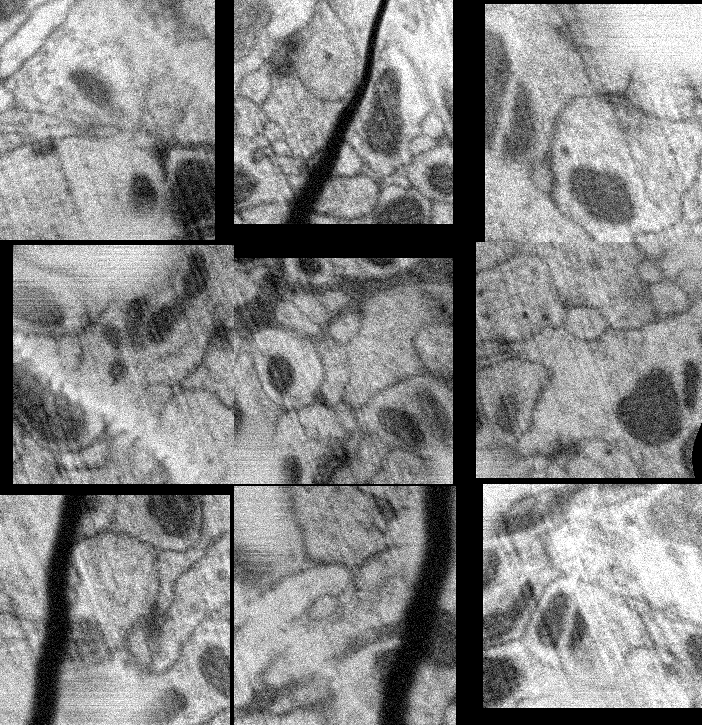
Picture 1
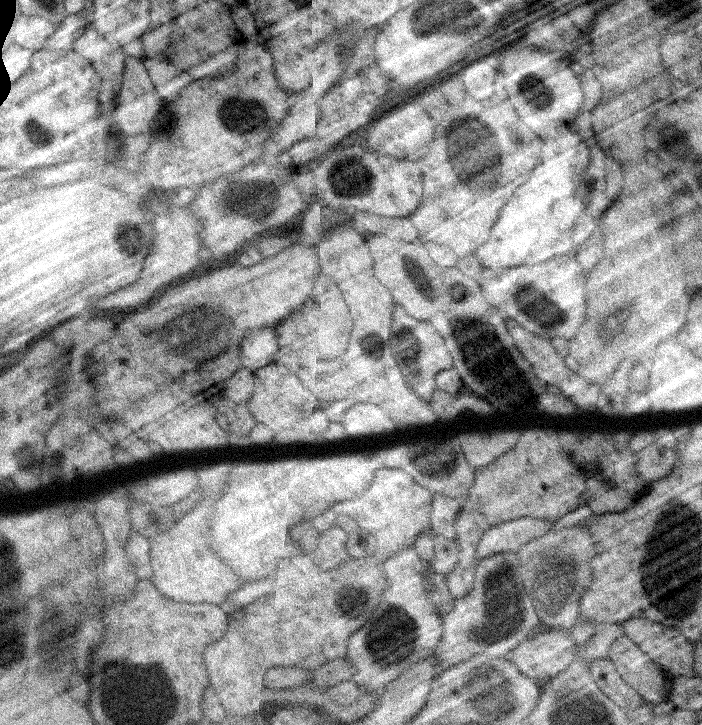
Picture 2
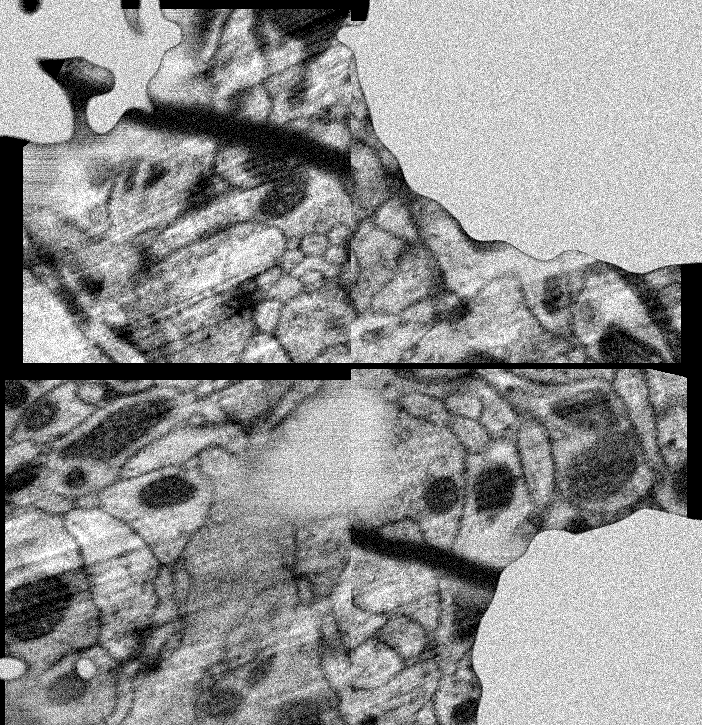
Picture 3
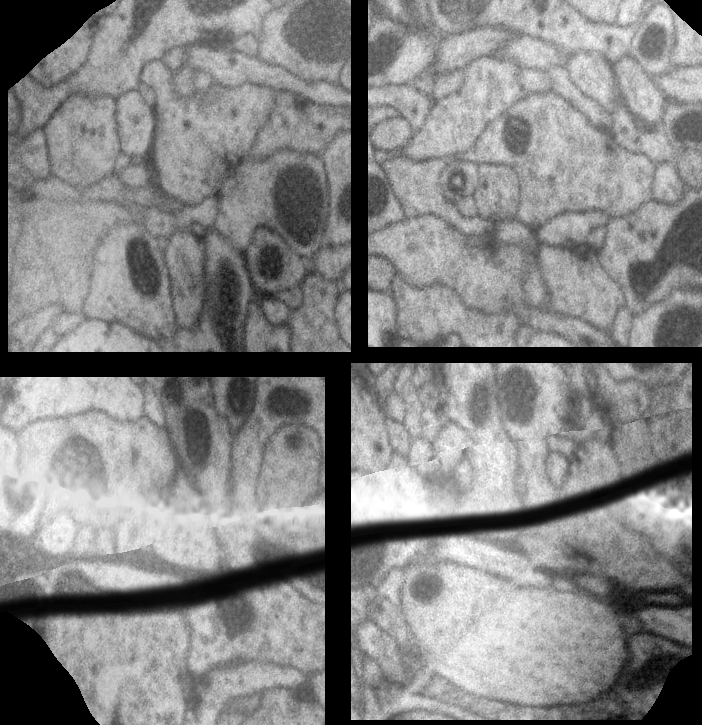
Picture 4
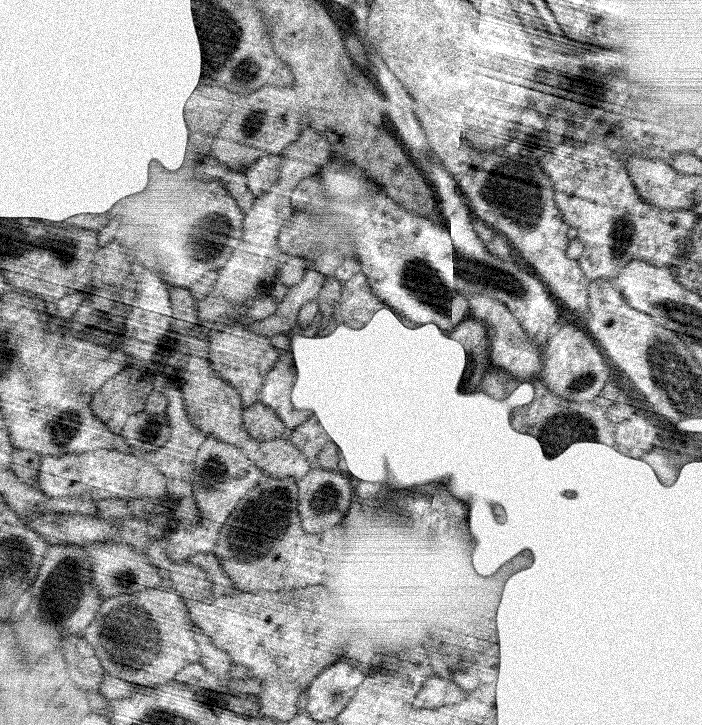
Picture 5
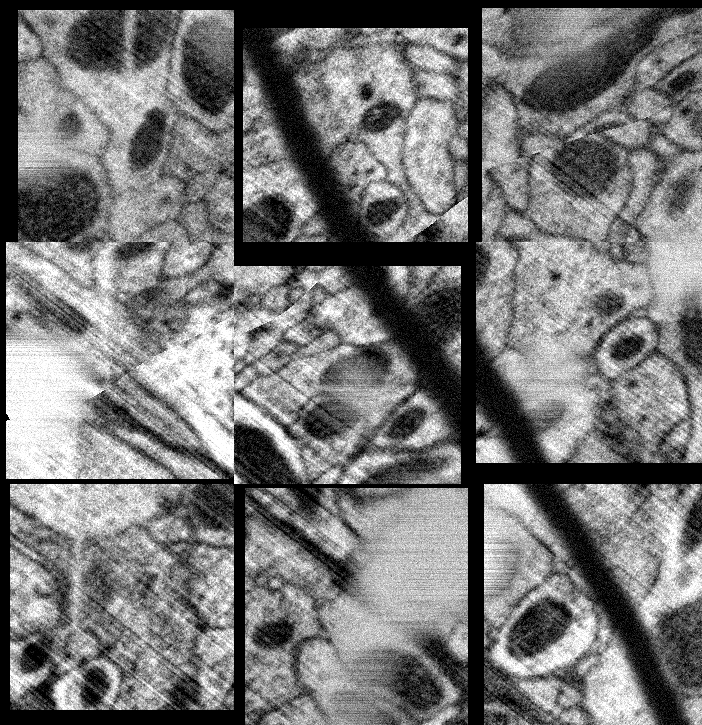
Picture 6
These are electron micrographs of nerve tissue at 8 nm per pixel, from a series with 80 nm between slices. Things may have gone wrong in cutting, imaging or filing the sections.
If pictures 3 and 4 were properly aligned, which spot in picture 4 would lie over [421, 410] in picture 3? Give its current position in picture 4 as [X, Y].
[597, 122]

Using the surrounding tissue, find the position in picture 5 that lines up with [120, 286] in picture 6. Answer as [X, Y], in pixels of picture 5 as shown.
[292, 114]

